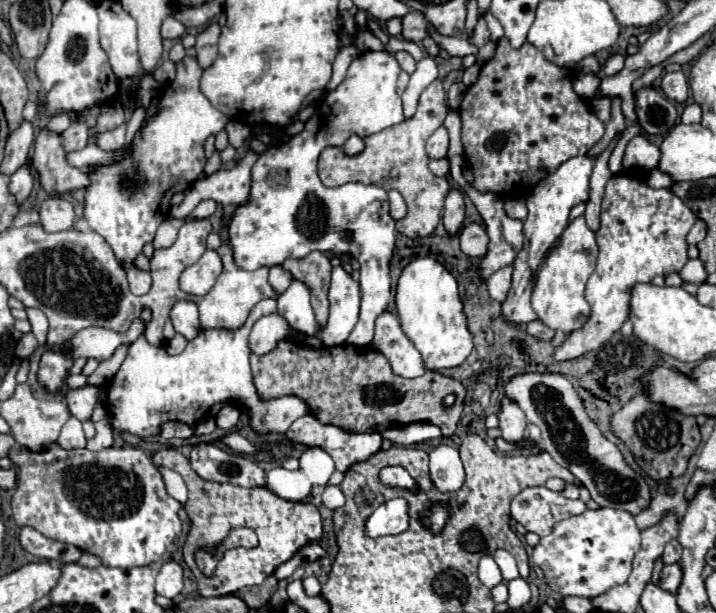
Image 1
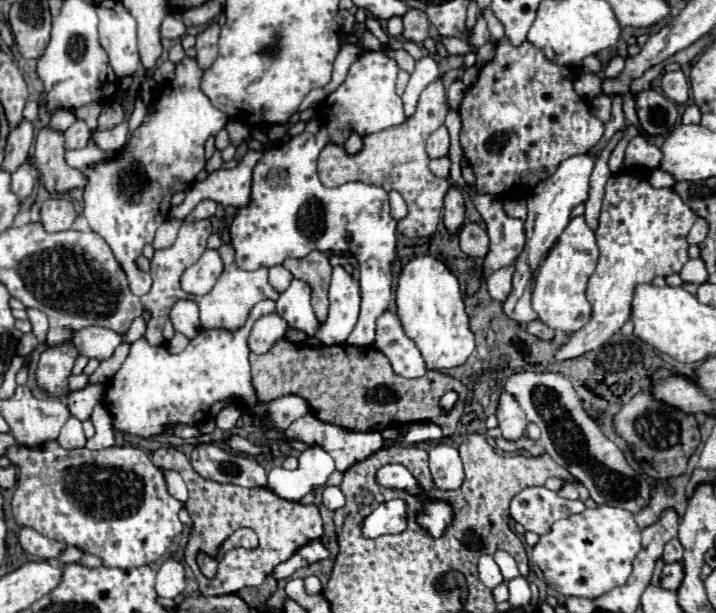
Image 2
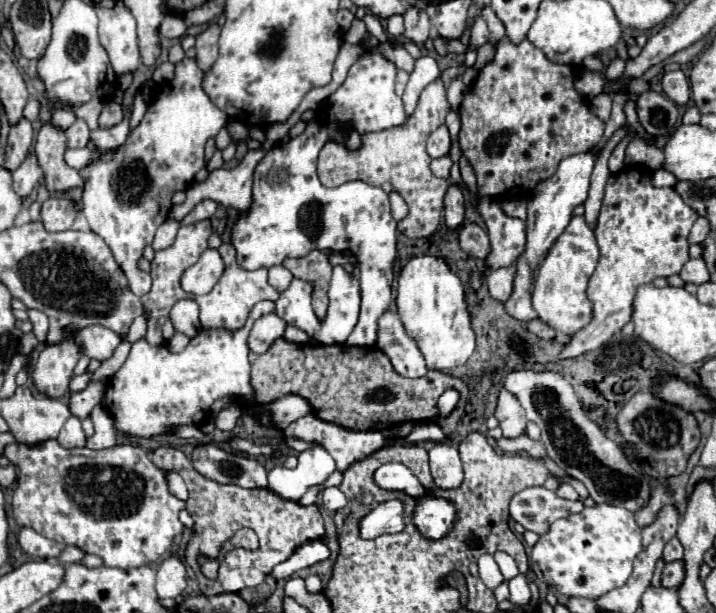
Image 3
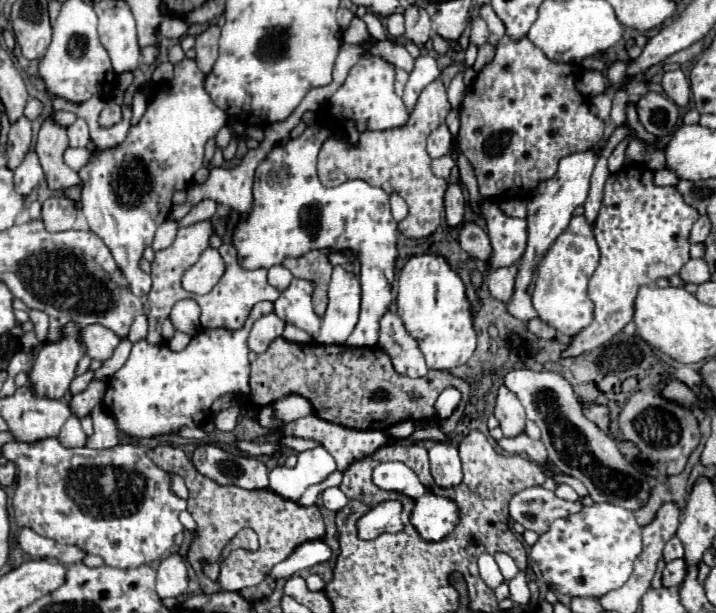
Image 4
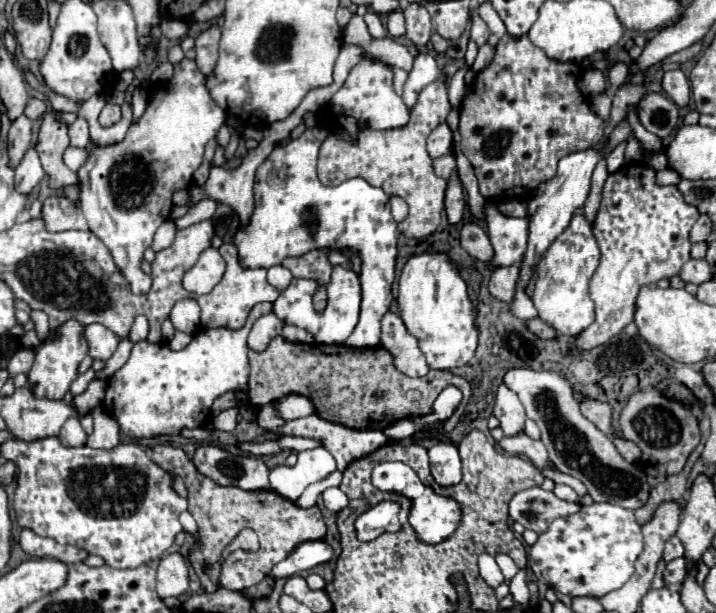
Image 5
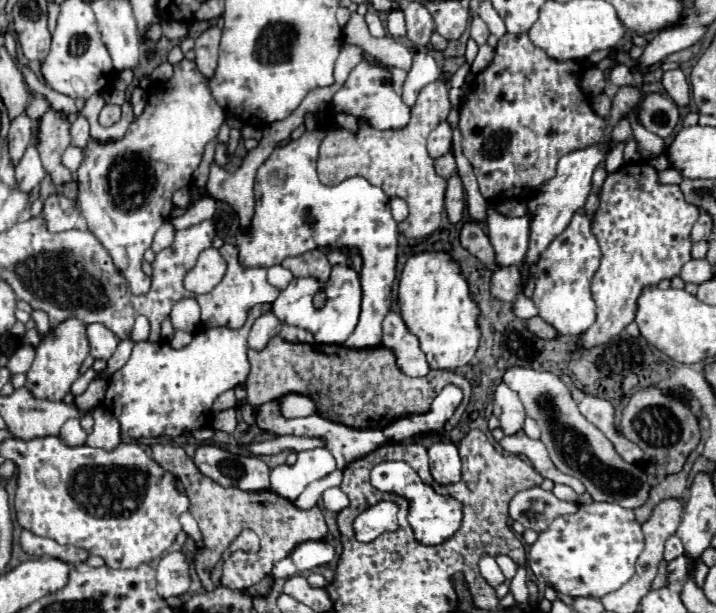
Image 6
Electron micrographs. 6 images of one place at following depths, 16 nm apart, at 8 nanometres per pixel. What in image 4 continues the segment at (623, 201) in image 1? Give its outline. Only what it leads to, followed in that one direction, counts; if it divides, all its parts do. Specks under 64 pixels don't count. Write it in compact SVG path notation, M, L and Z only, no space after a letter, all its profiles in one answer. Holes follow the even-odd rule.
M626 164L620 172L610 174L594 226L594 236L600 248L600 264L588 284L588 298L594 302L594 320L572 338L562 352L562 358L580 356L606 344L632 320L634 298L640 286L680 272L690 260L688 234L696 220L698 212L684 204L674 186L654 186L650 168L642 164Z

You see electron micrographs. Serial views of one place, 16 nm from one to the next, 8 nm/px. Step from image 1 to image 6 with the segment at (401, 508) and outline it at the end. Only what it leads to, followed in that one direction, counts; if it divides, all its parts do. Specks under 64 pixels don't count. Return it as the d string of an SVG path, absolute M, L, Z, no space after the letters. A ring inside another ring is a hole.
M378 502L354 520L354 532L360 542L372 542L380 534L394 530L398 530L398 504L394 502Z

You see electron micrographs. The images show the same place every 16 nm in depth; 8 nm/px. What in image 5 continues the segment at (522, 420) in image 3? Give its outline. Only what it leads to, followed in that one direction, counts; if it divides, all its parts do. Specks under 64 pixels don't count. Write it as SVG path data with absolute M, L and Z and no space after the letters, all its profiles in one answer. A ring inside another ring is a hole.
M504 384L498 388L496 394L494 416L500 420L500 428L504 436L516 436L524 430L524 422L526 422L524 406L520 404L518 396L512 390L508 390Z

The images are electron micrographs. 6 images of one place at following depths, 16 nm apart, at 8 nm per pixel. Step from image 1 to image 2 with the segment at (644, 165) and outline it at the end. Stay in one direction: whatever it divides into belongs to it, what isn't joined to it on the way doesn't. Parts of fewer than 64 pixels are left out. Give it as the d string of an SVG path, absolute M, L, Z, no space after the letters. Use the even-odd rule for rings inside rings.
M634 136L628 142L626 154L624 154L624 166L626 168L646 168L654 170L660 166L662 152L658 146L650 144L644 136Z

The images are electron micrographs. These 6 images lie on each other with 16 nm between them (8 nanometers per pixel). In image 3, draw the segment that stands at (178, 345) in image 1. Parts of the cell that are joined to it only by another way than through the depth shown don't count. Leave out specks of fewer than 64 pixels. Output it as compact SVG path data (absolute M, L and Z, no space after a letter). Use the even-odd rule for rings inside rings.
M176 332L176 334L174 334L174 338L168 342L168 350L170 350L170 352L182 352L182 350L188 346L188 342L190 342L190 338L188 338L188 336L184 336L184 334Z

